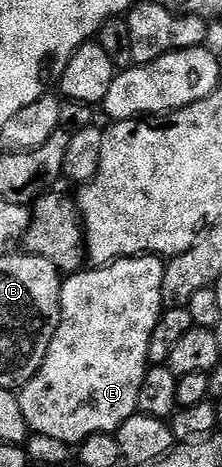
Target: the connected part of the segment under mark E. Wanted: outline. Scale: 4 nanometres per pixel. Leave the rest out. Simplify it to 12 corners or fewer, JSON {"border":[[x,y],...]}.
{"border":[[165,261],[71,273],[35,434],[78,446],[137,415]]}

